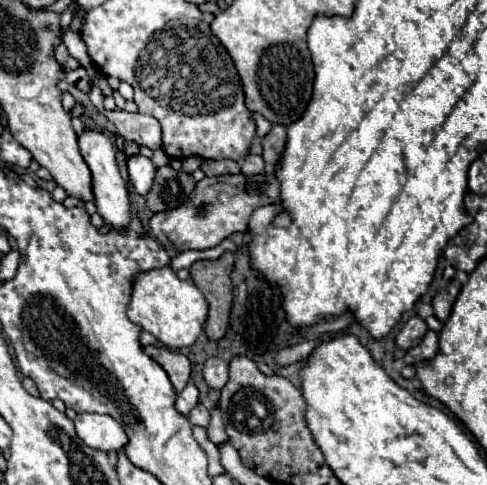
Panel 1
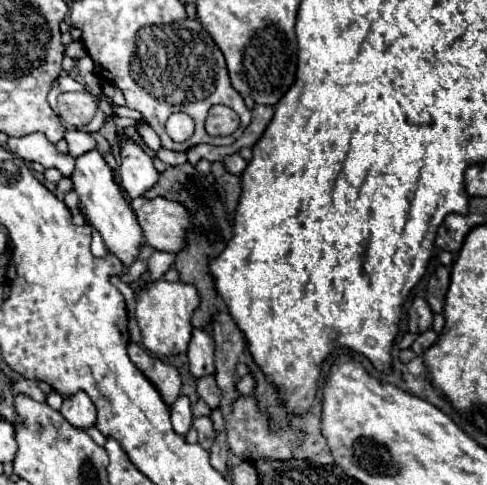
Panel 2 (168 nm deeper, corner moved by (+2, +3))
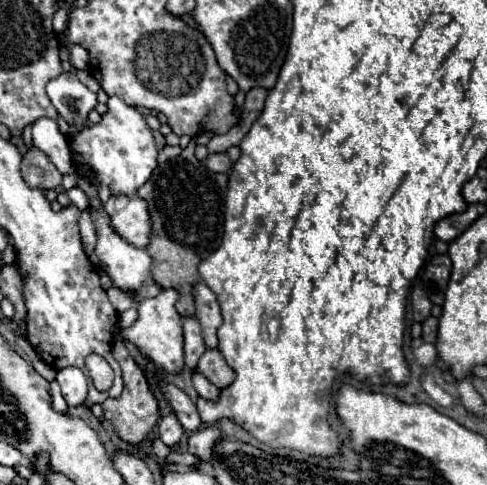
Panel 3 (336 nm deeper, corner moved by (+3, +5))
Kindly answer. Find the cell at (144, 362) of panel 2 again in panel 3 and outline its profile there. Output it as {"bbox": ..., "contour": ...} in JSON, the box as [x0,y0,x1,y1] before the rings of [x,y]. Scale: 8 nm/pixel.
{"bbox":[102,341,158,447],"contour":[[[116,341],[114,343],[114,359],[118,361],[118,365],[122,367],[122,379],[124,379],[124,389],[120,393],[120,397],[116,399],[106,399],[102,403],[102,409],[104,409],[104,417],[112,423],[116,435],[128,443],[128,445],[134,445],[134,447],[140,447],[142,441],[148,437],[148,433],[152,431],[152,427],[156,425],[158,421],[158,401],[156,397],[152,395],[150,387],[148,387],[148,381],[142,373],[142,369],[136,365],[136,361],[130,357],[130,353],[126,351],[124,343],[122,341]]]}

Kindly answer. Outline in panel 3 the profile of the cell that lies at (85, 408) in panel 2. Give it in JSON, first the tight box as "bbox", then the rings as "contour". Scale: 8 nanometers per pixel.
{"bbox":[56,367,88,407],"contour":[[[66,367],[66,369],[58,369],[56,371],[56,381],[62,389],[62,395],[66,399],[66,403],[70,407],[82,405],[86,395],[88,395],[88,387],[86,387],[86,375],[78,369],[78,367]]]}

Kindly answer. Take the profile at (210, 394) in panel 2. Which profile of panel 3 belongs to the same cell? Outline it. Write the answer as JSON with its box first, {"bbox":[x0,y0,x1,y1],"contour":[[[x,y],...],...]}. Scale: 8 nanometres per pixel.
{"bbox":[198,349,236,389],"contour":[[[206,349],[204,355],[198,361],[198,371],[204,373],[218,389],[230,385],[236,377],[236,373],[228,367],[222,353],[218,349]]]}

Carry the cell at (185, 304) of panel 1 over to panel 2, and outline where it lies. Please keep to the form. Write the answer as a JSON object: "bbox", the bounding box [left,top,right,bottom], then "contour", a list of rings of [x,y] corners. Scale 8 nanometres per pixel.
{"bbox":[135,281,199,355],"contour":[[[151,281],[141,293],[137,293],[135,319],[143,331],[143,345],[155,355],[177,355],[187,351],[187,343],[193,333],[191,315],[199,307],[199,293],[195,287],[175,281]]]}

